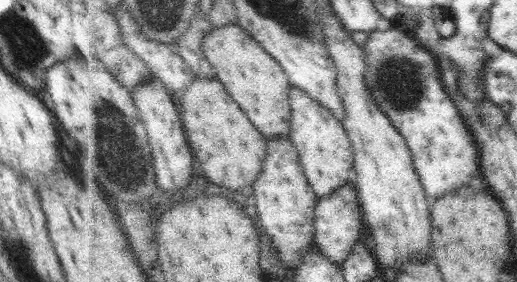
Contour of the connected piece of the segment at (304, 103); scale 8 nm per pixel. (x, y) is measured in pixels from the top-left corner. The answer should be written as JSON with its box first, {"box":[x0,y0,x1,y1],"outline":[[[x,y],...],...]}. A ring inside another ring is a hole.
{"box":[291,86,356,196],"outline":[[[293,86],[291,90],[293,121],[291,138],[300,151],[308,179],[317,194],[331,196],[344,186],[352,184],[356,166],[356,151],[348,129],[328,107],[324,107],[305,90]]]}

